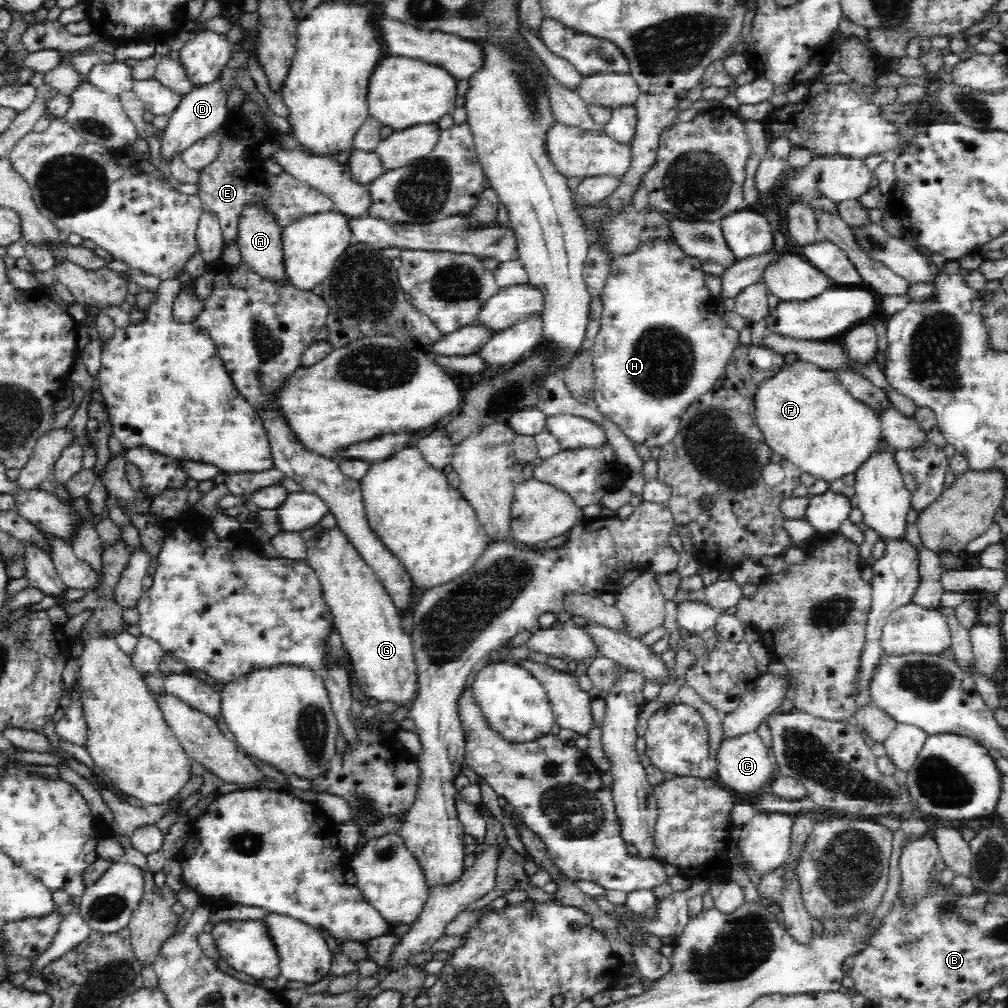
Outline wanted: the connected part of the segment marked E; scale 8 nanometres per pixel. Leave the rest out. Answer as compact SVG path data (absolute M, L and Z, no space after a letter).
M240 107L229 111L224 130L214 131L214 137L220 145L220 154L212 164L199 171L198 192L194 196L200 201L201 213L212 214L218 220L226 246L237 243L240 222L247 207L268 211L280 229L306 216L333 212L336 209L334 200L320 189L296 179L288 172L270 174L262 168L260 160L252 156L258 146L274 142L278 136L279 132L274 128L272 118L266 118L262 108L259 108L258 114L254 116L246 116Z

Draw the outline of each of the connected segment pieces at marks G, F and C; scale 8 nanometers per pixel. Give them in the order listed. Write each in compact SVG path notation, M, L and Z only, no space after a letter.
M316 524L298 533L307 548L305 562L318 575L332 623L342 637L354 676L366 698L412 708L419 694L418 671L411 636L402 629L401 614L391 594L337 526L325 529Z
M798 360L791 364L785 363L778 374L759 385L754 402L755 420L768 446L803 473L811 474L816 479L824 479L828 483L844 478L846 474L854 474L884 439L876 411L840 386L832 371L822 370L812 363Z
M757 730L744 733L737 739L722 740L714 764L717 768L714 778L732 792L752 793L772 780L772 764L768 752Z

